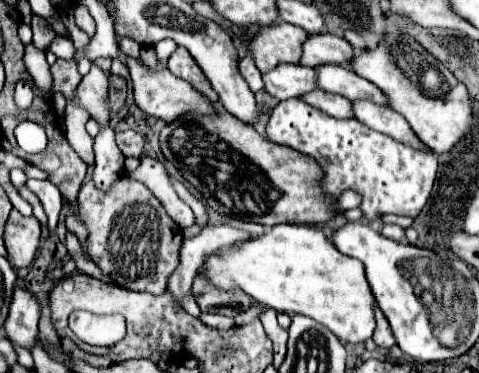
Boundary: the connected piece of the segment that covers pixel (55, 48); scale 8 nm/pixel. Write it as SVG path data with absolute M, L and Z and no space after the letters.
M62 36L55 37L53 43L49 47L49 50L52 51L58 58L65 60L74 59L76 51L73 42Z

